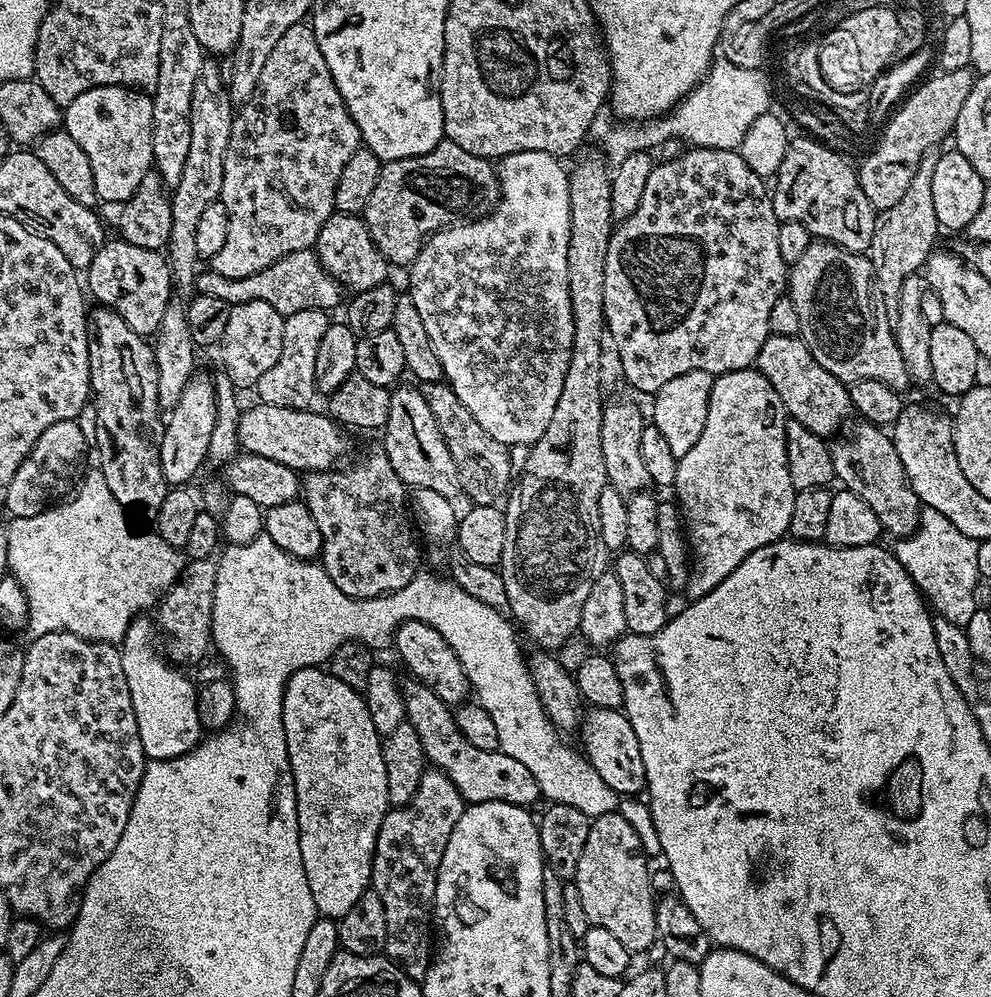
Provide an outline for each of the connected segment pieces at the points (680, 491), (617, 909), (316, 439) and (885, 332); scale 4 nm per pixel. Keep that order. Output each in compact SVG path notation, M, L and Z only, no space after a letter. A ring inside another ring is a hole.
M755 367L719 373L713 379L706 426L702 438L677 459L673 471L673 489L684 517L690 556L689 576L684 589L689 601L705 597L722 583L742 561L764 545L781 539L789 528L797 490L790 479L786 432L790 417L778 390Z
M619 811L602 814L589 823L586 846L582 846L582 858L578 858L574 882L578 886L578 894L582 897L582 906L586 909L589 925L614 934L614 938L618 938L618 942L622 942L628 952L639 954L646 951L651 944L657 943L657 897L652 896L652 888L648 885L648 860L644 857L644 844L640 841L635 826L620 815Z
M261 403L258 408L241 411L237 426L240 448L262 458L282 462L282 466L295 468L297 473L326 472L341 463L348 448L345 429L323 411L308 408L287 409ZM337 463L337 464L336 464Z
M813 239L812 244L808 244L804 248L804 253L797 258L796 261L791 261L790 271L788 272L788 283L786 285L787 299L792 299L792 308L796 311L796 324L798 335L804 341L804 345L810 350L810 354L814 354L814 358L818 362L818 366L826 366L826 370L830 370L830 374L834 374L834 378L843 380L845 384L853 384L862 378L874 378L874 382L886 382L886 386L890 386L895 392L903 393L904 387L909 387L908 371L906 370L906 362L902 360L902 350L898 350L898 342L896 341L896 333L893 325L890 323L890 312L882 303L879 295L874 294L874 277L872 274L872 261L867 255L859 252L851 252L837 244L830 244L826 240Z

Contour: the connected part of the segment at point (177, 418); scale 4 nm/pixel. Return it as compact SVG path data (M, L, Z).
M203 370L197 371L186 382L178 406L167 413L164 420L164 433L160 447L163 476L170 486L184 486L198 472L200 466L208 460L210 437L213 436L215 424L215 386L213 377Z

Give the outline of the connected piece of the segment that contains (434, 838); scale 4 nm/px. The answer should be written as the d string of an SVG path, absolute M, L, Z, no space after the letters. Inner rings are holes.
M429 767L418 782L418 790L408 804L389 807L382 818L382 826L378 830L376 849L372 859L371 891L382 898L382 906L386 906L386 942L384 952L387 959L396 961L404 972L414 981L423 981L428 973L430 953L434 948L434 905L436 902L436 875L442 862L442 854L446 850L446 842L450 842L450 834L454 834L454 826L458 826L458 818L462 818L466 802L458 794L454 782L446 778L436 768Z

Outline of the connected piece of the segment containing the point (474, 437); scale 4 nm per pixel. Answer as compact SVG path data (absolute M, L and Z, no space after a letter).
M446 382L425 384L422 391L438 430L442 430L442 438L446 438L450 458L454 458L454 466L458 466L461 493L465 497L468 495L472 504L496 504L499 496L503 497L509 491L514 480L509 445L494 442L494 438L490 438L490 434L478 426L474 414L470 414L470 410L458 402L458 394L454 394Z

